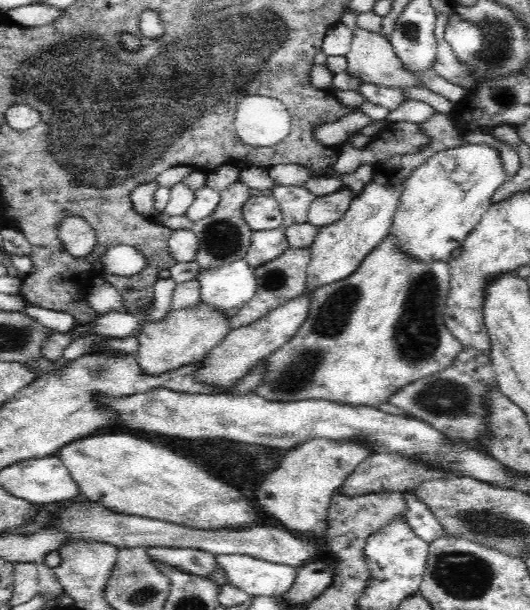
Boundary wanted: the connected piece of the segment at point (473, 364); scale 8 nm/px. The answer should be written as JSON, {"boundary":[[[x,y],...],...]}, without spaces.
{"boundary":[[[464,348],[451,366],[411,382],[391,397],[390,403],[405,410],[408,416],[444,431],[454,442],[477,445],[477,442],[486,443],[491,438],[489,418],[493,416],[493,409],[489,401],[495,386],[498,386],[498,380],[490,355],[477,349]]]}

